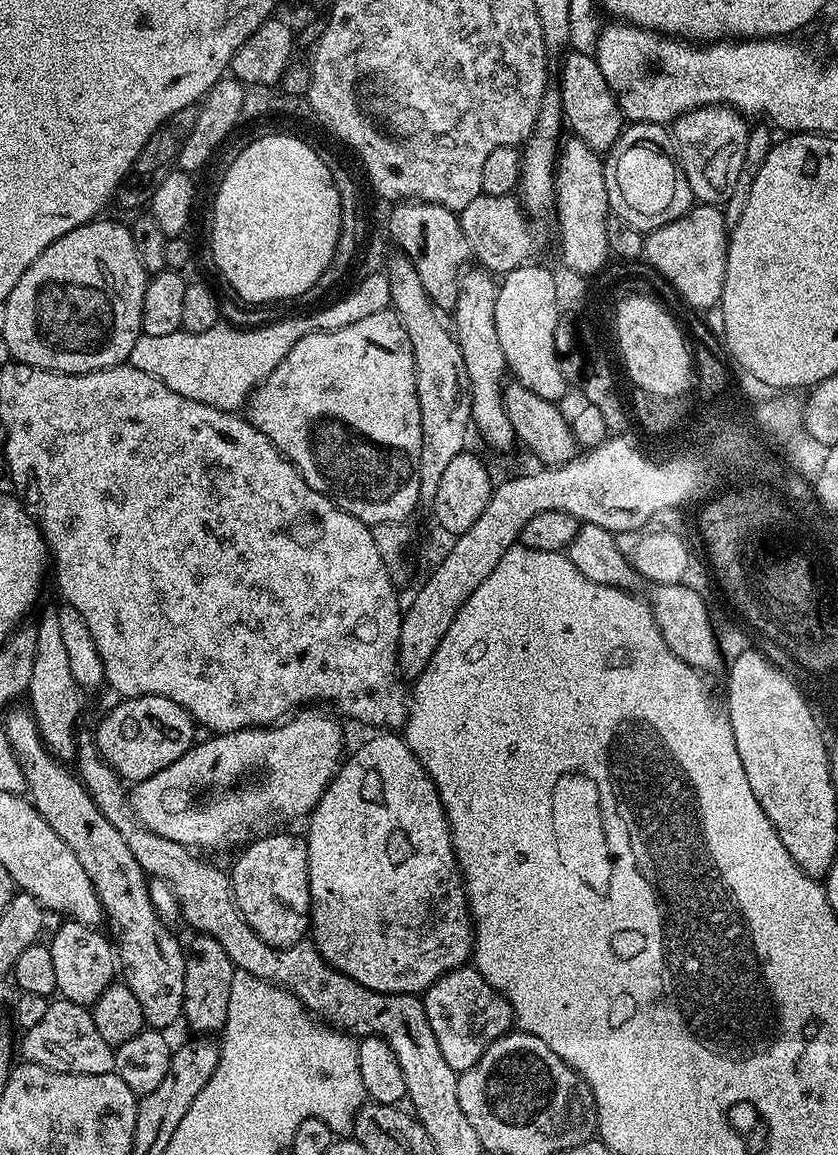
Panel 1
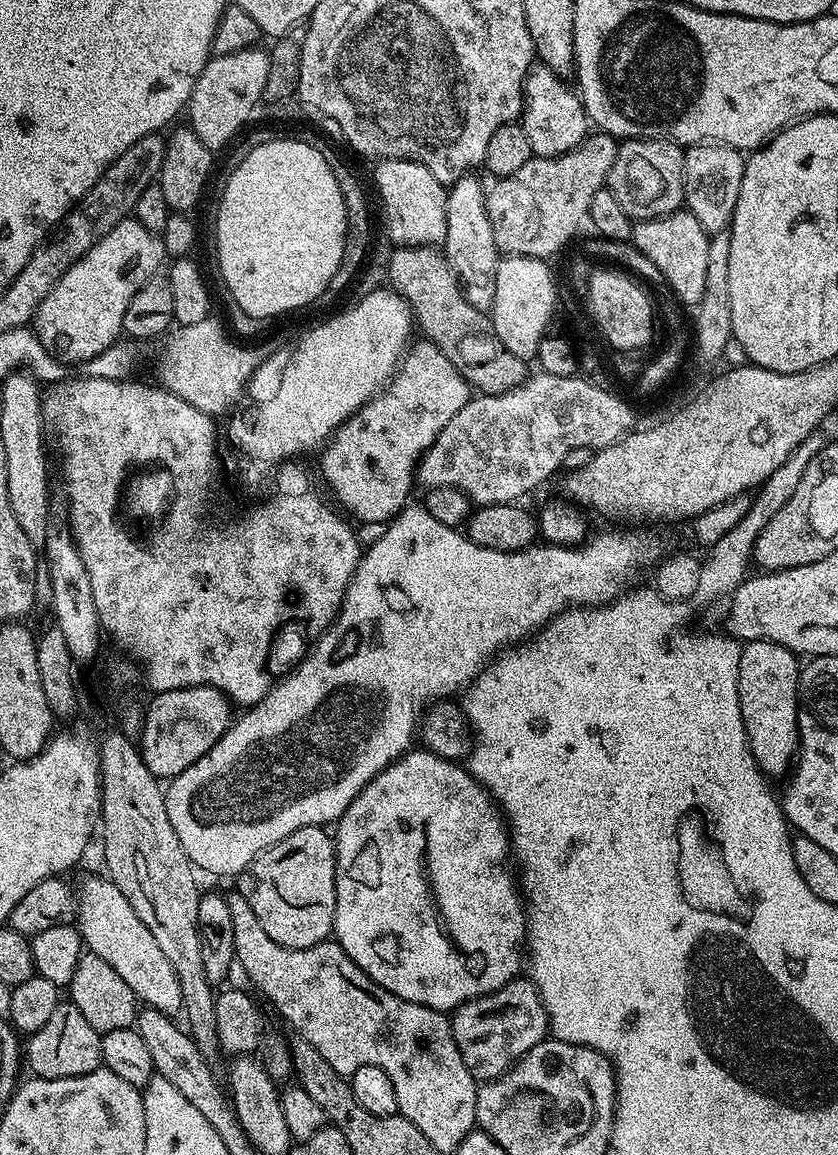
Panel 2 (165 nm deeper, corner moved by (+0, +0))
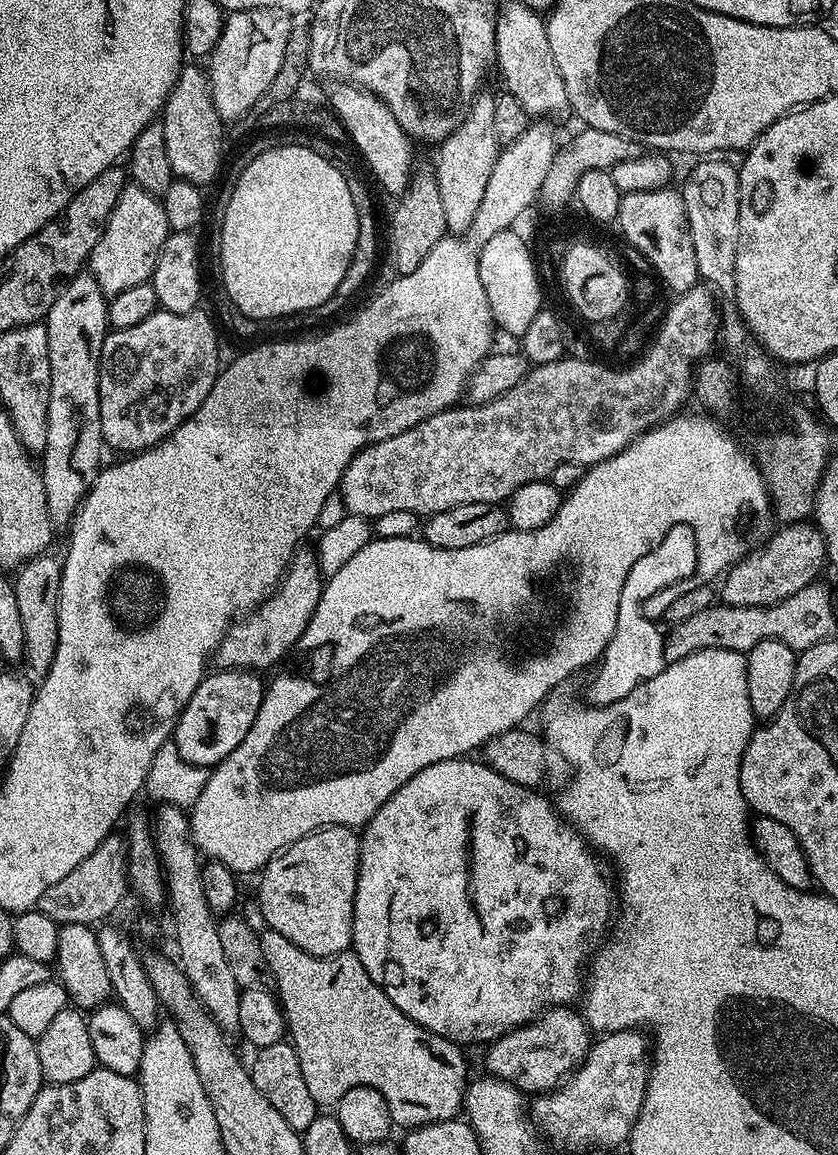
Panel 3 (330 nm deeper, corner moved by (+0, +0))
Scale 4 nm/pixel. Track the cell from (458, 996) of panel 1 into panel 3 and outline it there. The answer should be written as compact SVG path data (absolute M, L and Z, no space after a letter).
M572 1006L549 1008L532 1023L521 1024L499 1040L491 1041L489 1052L484 1056L487 1075L514 1084L525 1094L544 1094L557 1087L584 1063L594 1043L593 1033L585 1024L583 1015L574 1009Z

